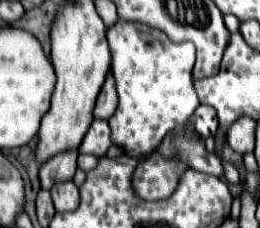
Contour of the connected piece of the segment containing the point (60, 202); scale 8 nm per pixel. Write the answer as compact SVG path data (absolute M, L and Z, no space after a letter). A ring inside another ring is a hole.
M72 181L56 183L50 193L52 193L52 201L54 201L56 211L74 211L78 207L80 193Z

